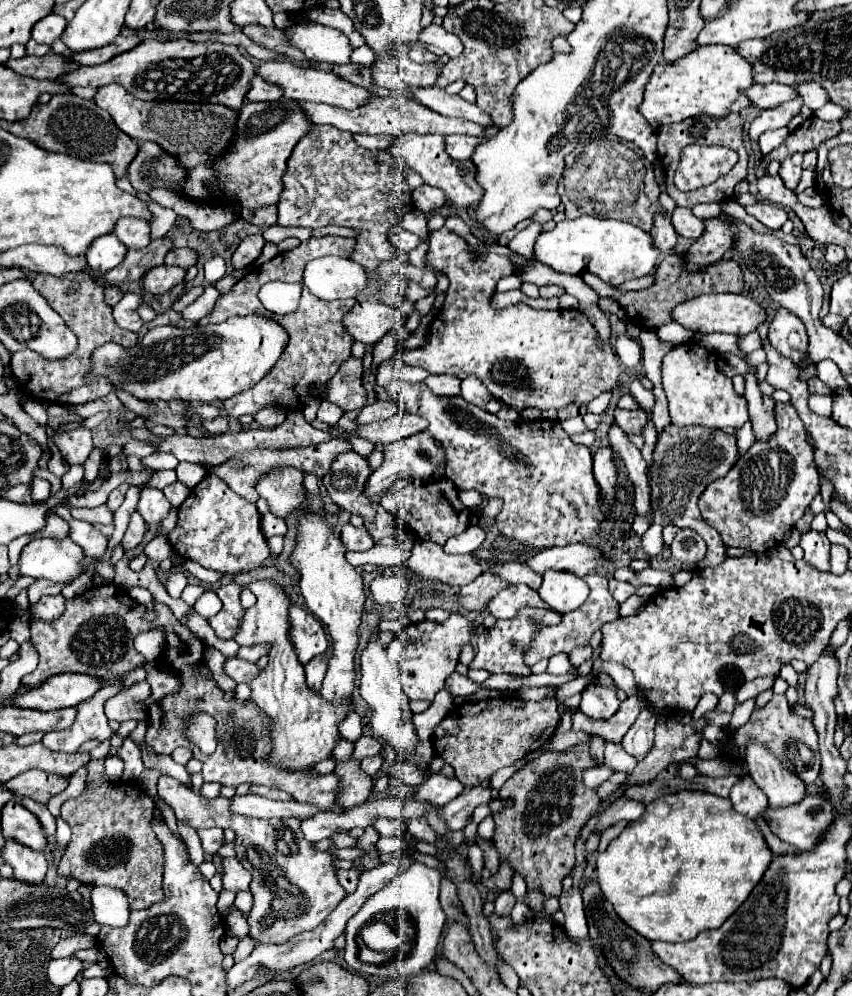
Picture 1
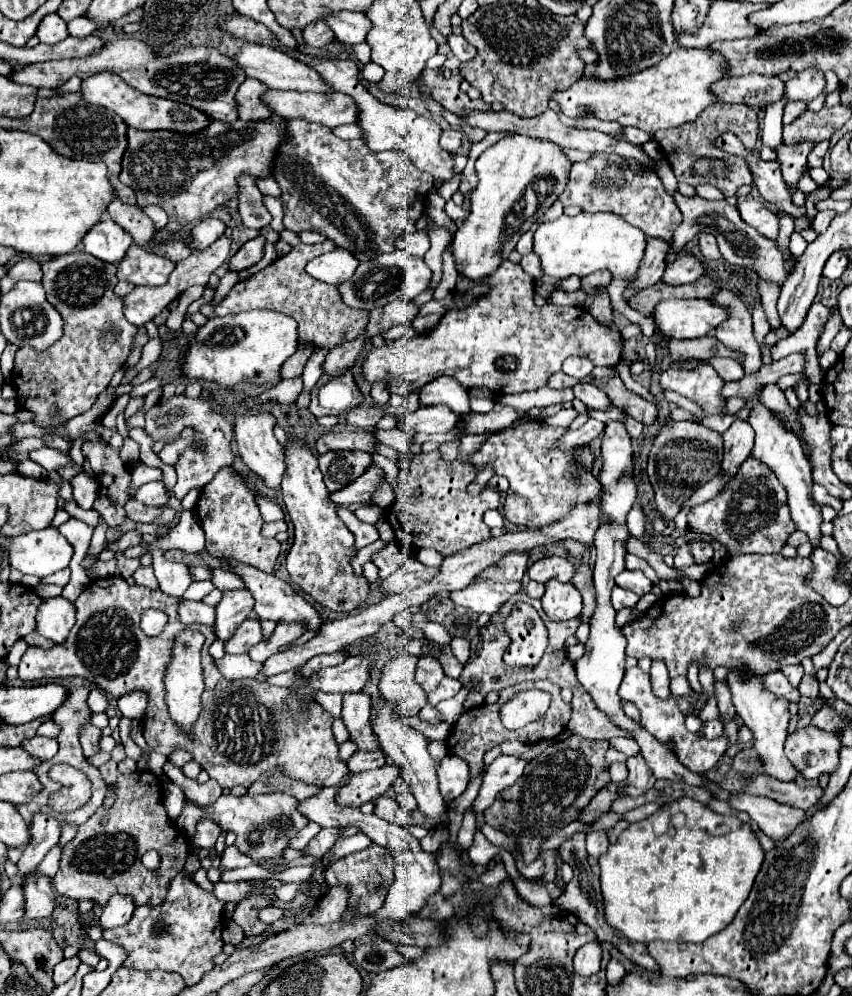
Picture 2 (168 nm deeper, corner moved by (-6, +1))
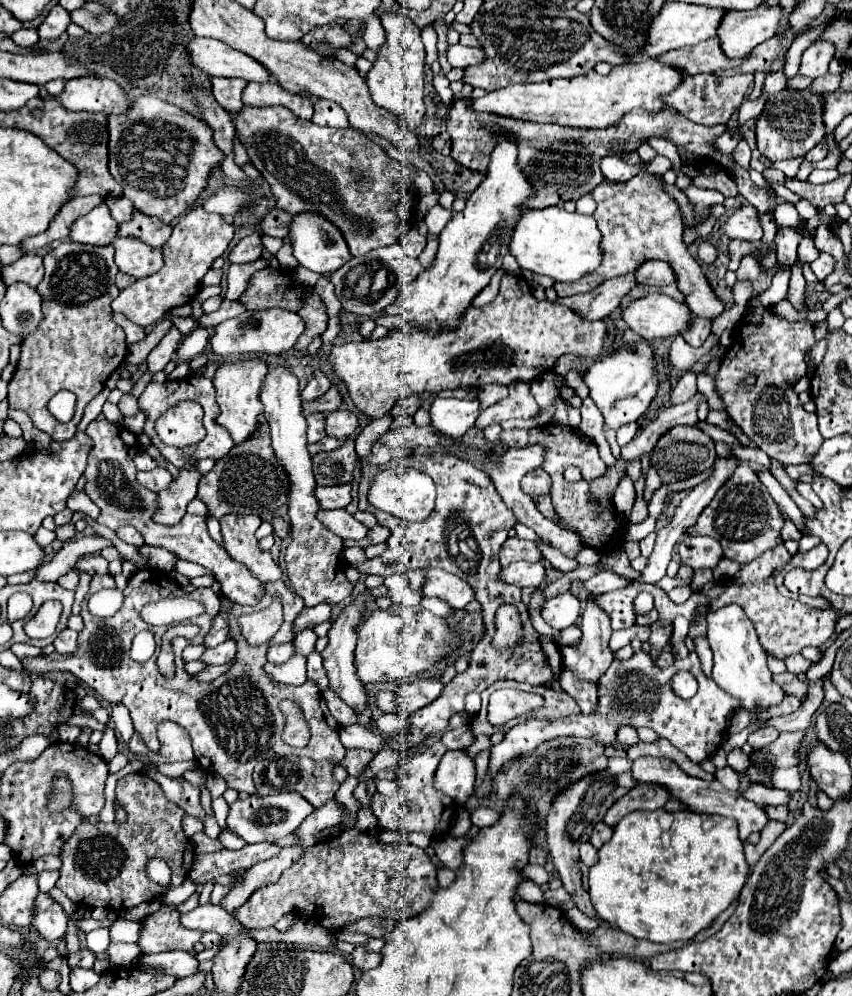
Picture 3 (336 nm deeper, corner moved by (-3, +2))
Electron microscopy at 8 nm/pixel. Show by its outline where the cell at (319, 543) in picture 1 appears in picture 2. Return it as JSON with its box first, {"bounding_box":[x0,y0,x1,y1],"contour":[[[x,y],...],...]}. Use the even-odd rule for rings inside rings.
{"bounding_box":[280,433,368,613],"contour":[[[286,433],[288,443],[284,445],[286,473],[280,485],[282,501],[294,523],[294,545],[286,559],[290,579],[308,593],[322,607],[336,613],[352,613],[368,599],[368,581],[356,577],[352,571],[352,557],[356,557],[354,535],[340,523],[336,505],[328,499],[328,489],[322,483],[318,461],[310,447],[294,433]]]}

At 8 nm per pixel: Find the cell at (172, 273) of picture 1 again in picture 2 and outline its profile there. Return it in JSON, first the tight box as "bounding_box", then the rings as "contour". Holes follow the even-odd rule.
{"bounding_box":[118,245,174,287],"contour":[[[132,245],[126,251],[124,259],[118,263],[118,279],[122,279],[122,281],[128,279],[134,285],[154,285],[156,287],[156,285],[162,285],[168,281],[168,275],[172,273],[172,269],[174,269],[174,263],[168,257],[160,257],[160,255],[148,253],[140,245]]]}

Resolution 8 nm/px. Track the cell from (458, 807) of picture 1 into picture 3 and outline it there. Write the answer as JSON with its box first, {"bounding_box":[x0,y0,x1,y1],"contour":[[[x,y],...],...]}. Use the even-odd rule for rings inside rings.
{"bounding_box":[489,652,737,780],"contour":[[[641,652],[633,654],[629,660],[613,660],[609,670],[605,672],[605,678],[599,682],[599,710],[591,716],[577,714],[573,718],[557,718],[557,720],[527,720],[523,724],[513,726],[501,744],[495,744],[491,748],[489,756],[489,774],[491,780],[501,772],[501,768],[519,758],[521,754],[531,754],[539,744],[559,738],[559,736],[575,736],[575,738],[593,738],[601,744],[609,744],[615,740],[617,726],[631,724],[633,728],[647,726],[655,730],[659,736],[667,738],[677,750],[681,750],[689,760],[701,764],[707,760],[723,742],[725,730],[727,730],[727,716],[737,708],[737,700],[729,698],[715,682],[703,674],[699,658],[695,652],[689,652],[685,660],[675,660],[669,668],[659,668],[651,662],[651,656]],[[679,670],[693,672],[695,680],[699,682],[699,690],[691,700],[683,700],[673,692],[671,680]]]}

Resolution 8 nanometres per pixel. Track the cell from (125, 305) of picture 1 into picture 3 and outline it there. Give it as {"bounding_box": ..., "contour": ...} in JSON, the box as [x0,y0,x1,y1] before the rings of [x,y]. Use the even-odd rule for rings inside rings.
{"bounding_box":[111,206,233,328],"contour":[[[195,206],[175,222],[173,234],[169,242],[163,246],[163,254],[167,254],[167,264],[157,274],[135,280],[129,288],[121,290],[119,296],[111,302],[113,310],[125,314],[131,322],[143,328],[159,322],[165,316],[165,312],[193,300],[193,296],[199,292],[201,278],[211,268],[215,258],[223,256],[231,238],[233,238],[231,224],[225,224],[219,214],[205,212],[203,206]]]}

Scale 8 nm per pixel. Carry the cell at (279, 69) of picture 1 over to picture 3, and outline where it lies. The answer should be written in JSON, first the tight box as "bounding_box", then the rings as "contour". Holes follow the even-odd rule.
{"bounding_box":[187,38,273,82],"contour":[[[193,38],[187,44],[187,50],[191,52],[193,64],[211,76],[225,76],[225,78],[237,76],[237,78],[245,78],[247,82],[271,82],[273,80],[273,76],[261,62],[257,62],[245,52],[239,52],[227,46],[221,40]]]}

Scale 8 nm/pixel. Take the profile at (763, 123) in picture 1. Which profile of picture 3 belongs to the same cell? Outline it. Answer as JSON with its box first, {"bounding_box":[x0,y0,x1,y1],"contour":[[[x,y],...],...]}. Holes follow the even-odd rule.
{"bounding_box":[799,42,833,80],"contour":[[[815,42],[803,52],[799,74],[815,80],[815,78],[827,74],[827,66],[831,60],[833,60],[833,44],[831,42]]]}

